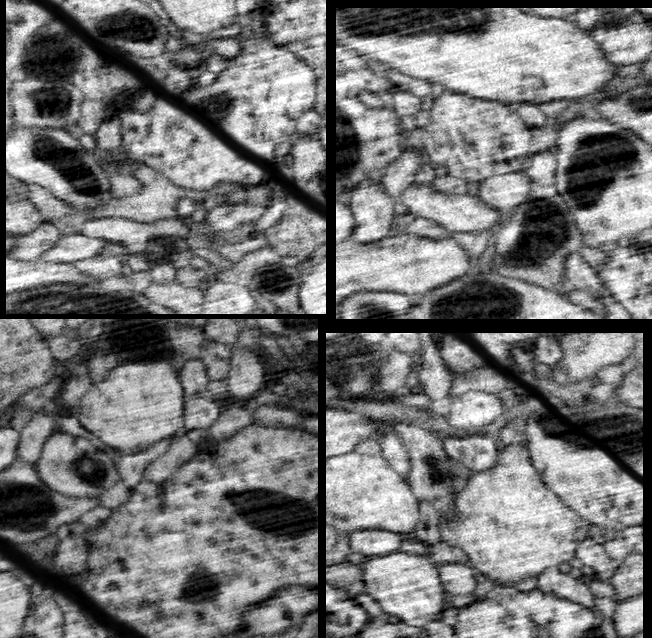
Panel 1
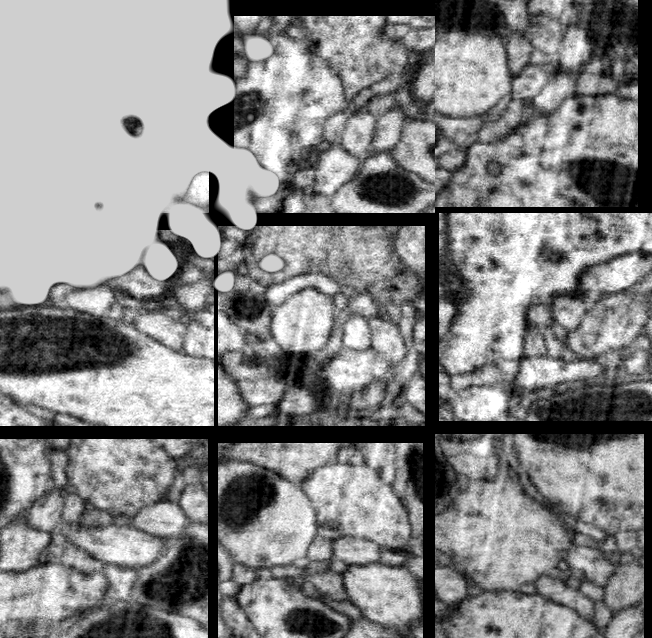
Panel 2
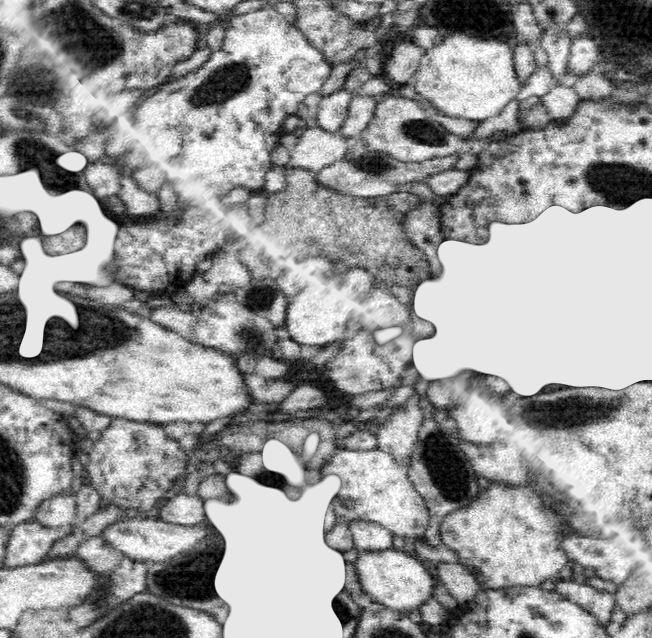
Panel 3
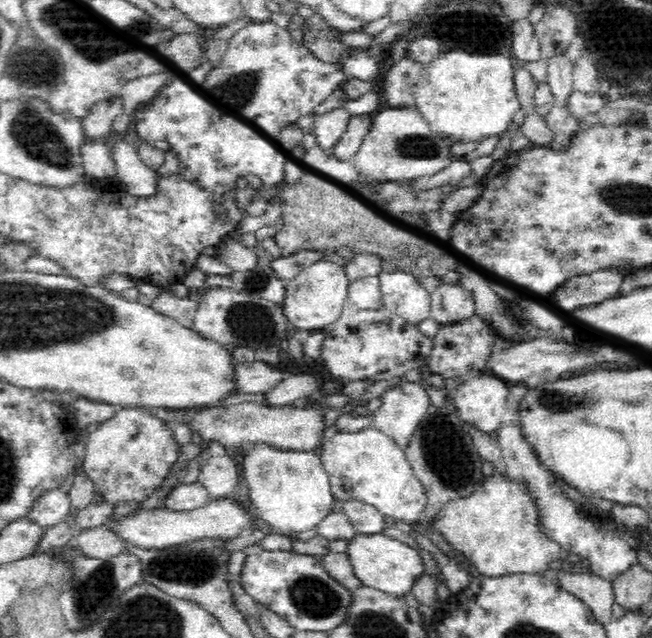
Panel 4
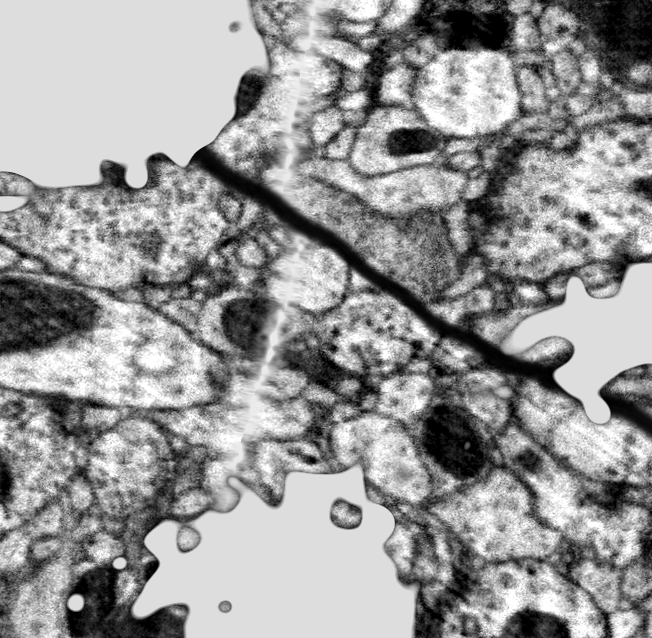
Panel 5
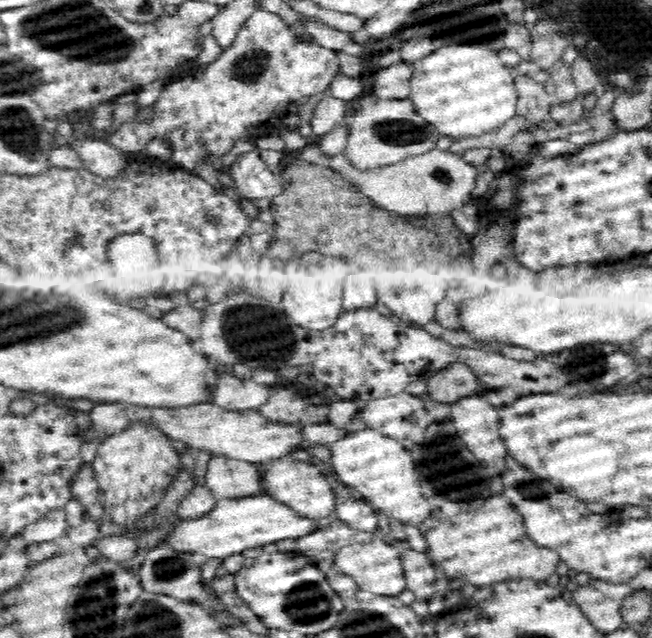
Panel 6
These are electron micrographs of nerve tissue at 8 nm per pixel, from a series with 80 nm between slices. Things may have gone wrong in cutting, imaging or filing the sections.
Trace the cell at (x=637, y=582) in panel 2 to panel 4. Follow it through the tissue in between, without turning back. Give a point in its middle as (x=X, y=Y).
(x=633, y=588)

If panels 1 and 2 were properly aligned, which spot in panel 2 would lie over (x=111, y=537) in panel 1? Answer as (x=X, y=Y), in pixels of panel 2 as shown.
(x=443, y=197)

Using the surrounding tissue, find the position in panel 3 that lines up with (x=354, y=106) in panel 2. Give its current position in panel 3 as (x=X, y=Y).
(x=331, y=84)

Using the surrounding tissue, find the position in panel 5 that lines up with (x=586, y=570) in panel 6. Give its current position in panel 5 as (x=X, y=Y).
(x=587, y=552)

